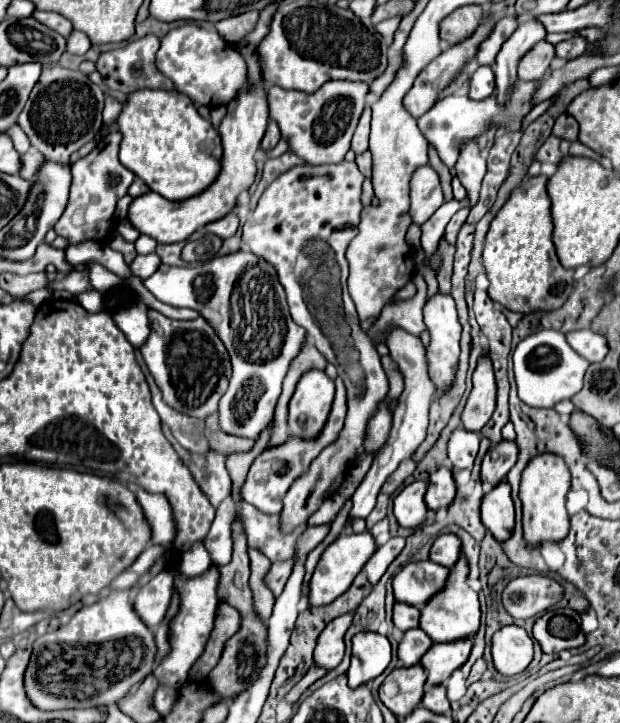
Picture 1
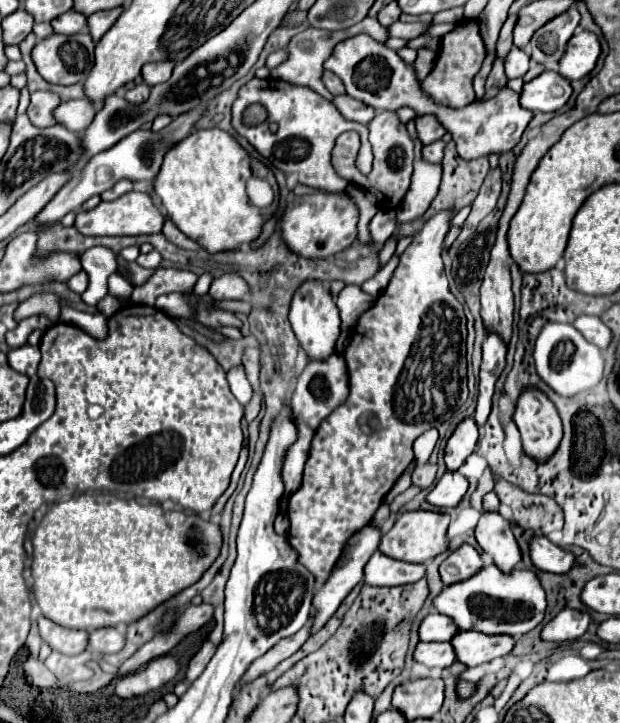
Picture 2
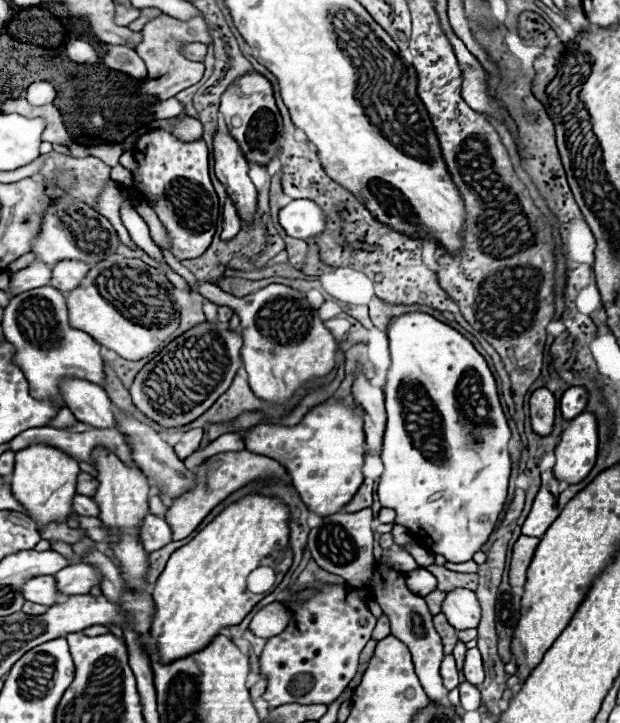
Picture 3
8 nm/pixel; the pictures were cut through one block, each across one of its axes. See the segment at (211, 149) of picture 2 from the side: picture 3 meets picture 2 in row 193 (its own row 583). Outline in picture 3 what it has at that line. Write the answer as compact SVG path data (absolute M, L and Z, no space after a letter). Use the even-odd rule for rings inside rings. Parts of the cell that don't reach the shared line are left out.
M248 494L222 510L192 542L170 556L164 572L156 580L150 636L156 642L160 664L172 664L180 658L192 656L204 650L222 628L240 624L266 596L248 592L248 574L260 566L270 566L276 570L280 582L290 562L288 508L284 508L280 500L262 494Z

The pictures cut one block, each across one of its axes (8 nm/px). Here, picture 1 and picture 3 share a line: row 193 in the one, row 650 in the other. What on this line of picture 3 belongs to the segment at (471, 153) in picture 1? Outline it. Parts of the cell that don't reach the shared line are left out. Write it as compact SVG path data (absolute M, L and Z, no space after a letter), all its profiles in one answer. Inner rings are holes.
M470 648L466 652L466 658L464 658L464 676L470 684L480 684L484 680L484 670L482 670L482 656L480 656L480 650L478 648Z

